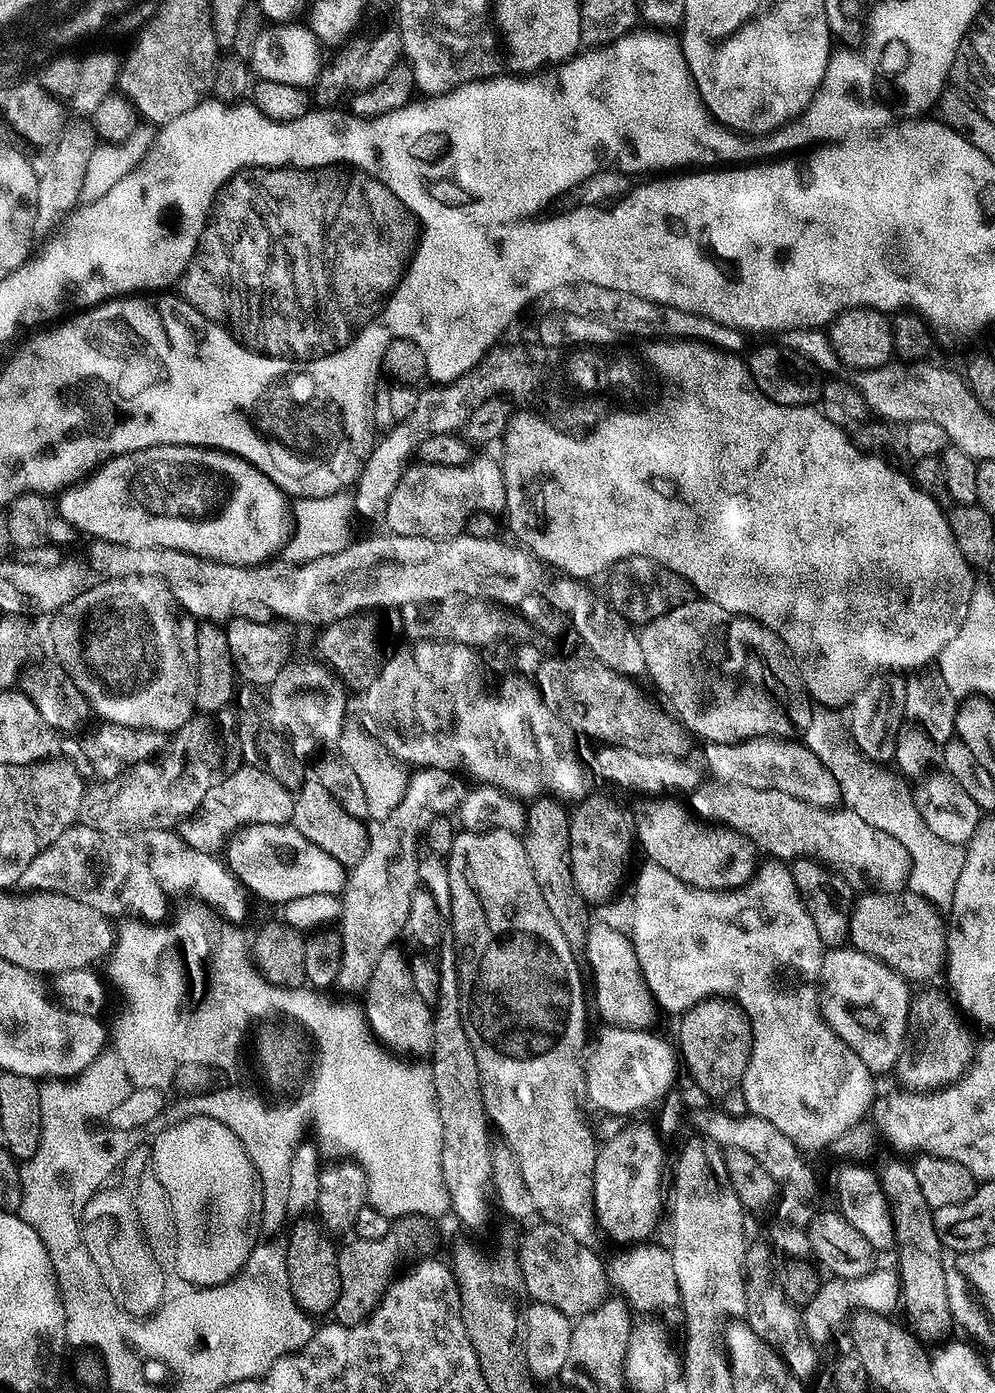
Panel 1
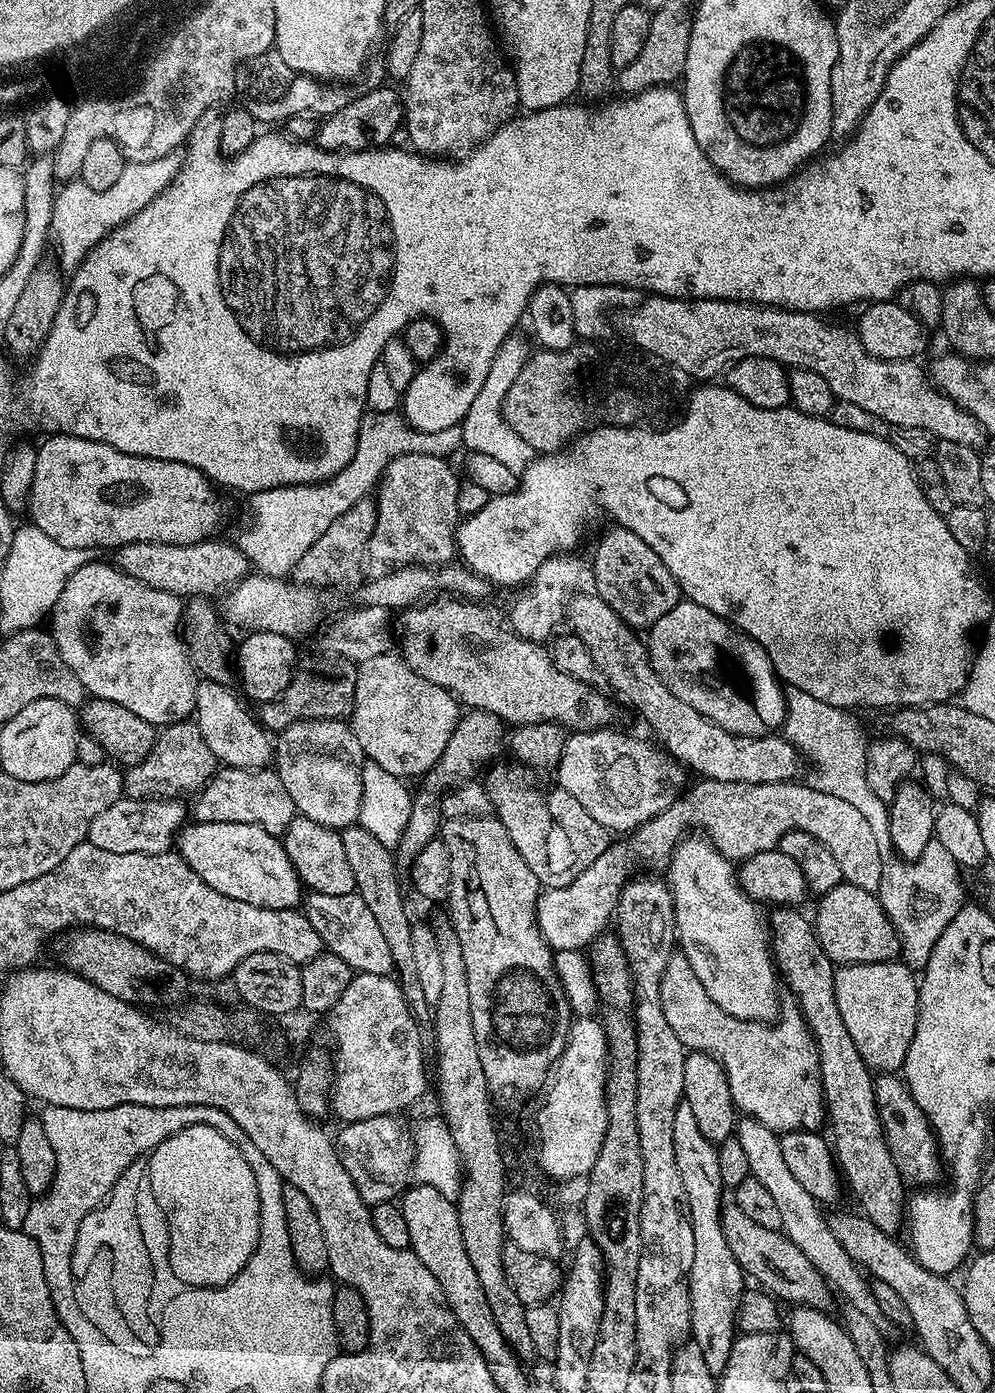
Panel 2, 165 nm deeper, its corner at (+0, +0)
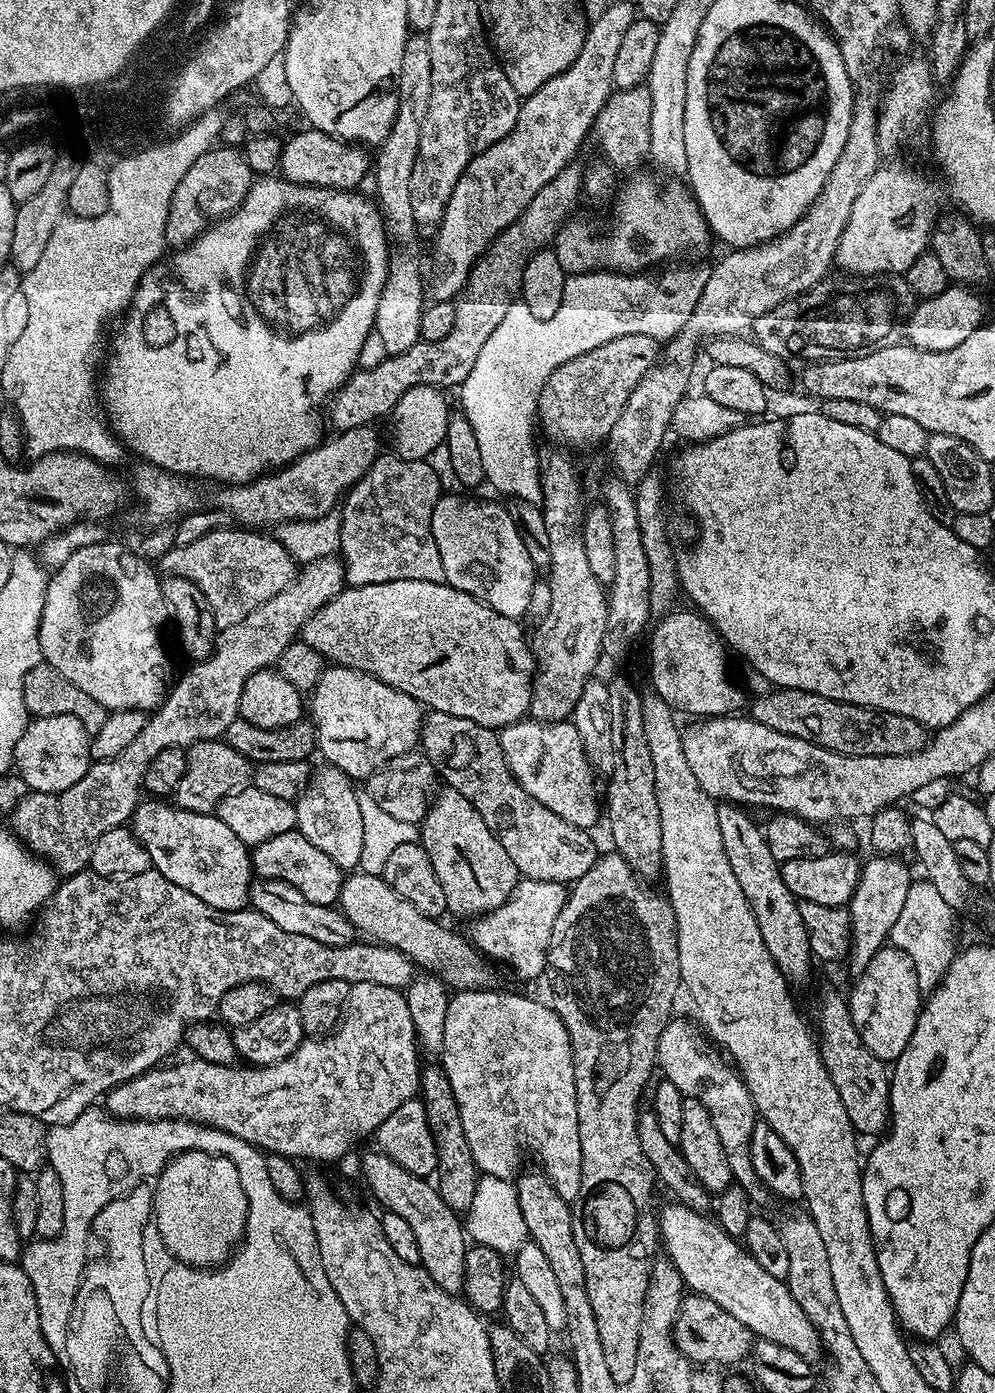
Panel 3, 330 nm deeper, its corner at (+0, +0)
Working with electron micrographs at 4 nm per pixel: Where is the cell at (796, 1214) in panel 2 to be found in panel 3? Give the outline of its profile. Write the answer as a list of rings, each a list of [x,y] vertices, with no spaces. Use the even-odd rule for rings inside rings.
[[[679,1018],[669,1021],[663,1028],[656,1047],[656,1060],[657,1067],[659,1071],[662,1070],[661,1075],[665,1079],[672,1081],[687,1099],[701,1102],[709,1111],[726,1153],[733,1181],[743,1188],[751,1201],[758,1203],[767,1198],[767,1189],[760,1183],[750,1160],[749,1142],[753,1136],[753,1128],[758,1122],[758,1113],[743,1077],[726,1060],[720,1060],[704,1047],[689,1024]]]

